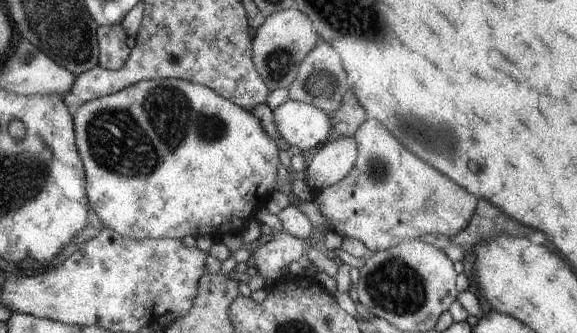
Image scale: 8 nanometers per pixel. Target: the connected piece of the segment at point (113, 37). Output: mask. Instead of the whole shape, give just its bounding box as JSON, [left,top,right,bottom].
[98,23,131,70]

